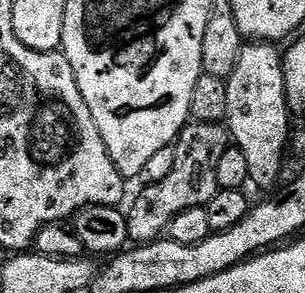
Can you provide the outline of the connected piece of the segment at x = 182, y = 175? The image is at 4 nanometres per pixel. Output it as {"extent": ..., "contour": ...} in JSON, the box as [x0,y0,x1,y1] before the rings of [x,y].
{"extent":[125,121,231,245],"contour":[[[193,121],[186,125],[172,146],[175,163],[171,171],[164,179],[159,179],[159,183],[145,185],[142,193],[134,199],[133,206],[125,213],[130,242],[147,245],[150,241],[160,241],[168,234],[175,215],[208,207],[218,191],[215,170],[219,167],[223,151],[230,145],[231,138],[224,124]]]}

